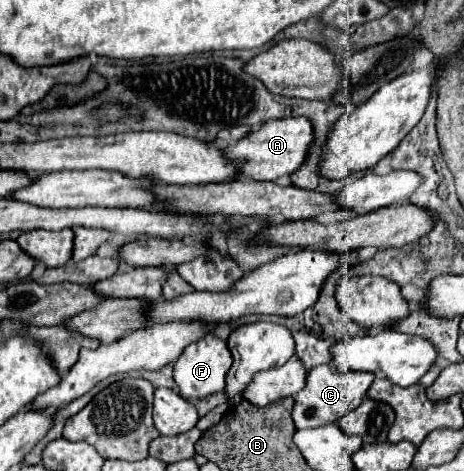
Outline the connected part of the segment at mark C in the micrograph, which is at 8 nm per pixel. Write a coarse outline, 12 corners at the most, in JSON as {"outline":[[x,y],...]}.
{"outline":[[309,371],[295,395],[297,429],[337,423],[357,409],[373,373]]}

